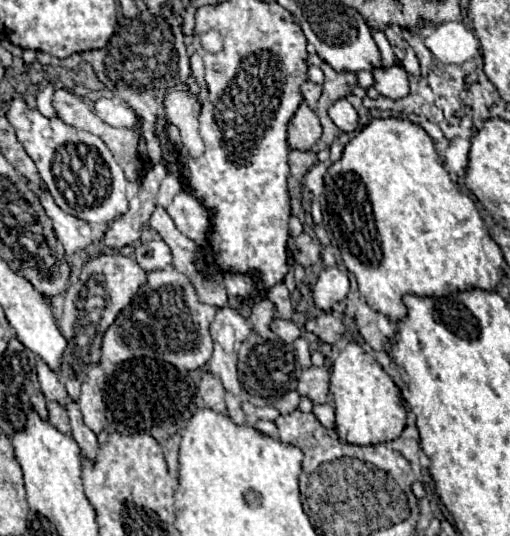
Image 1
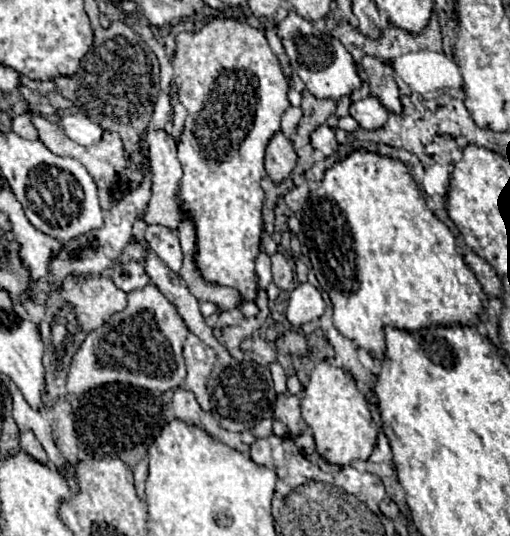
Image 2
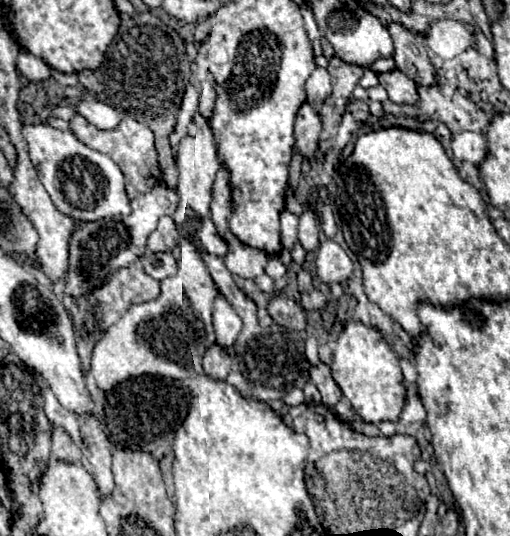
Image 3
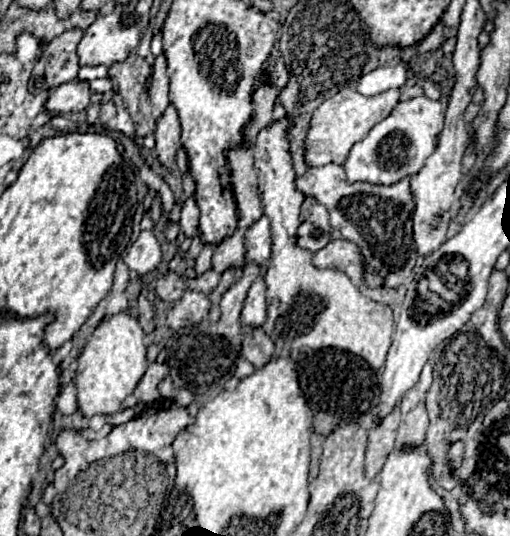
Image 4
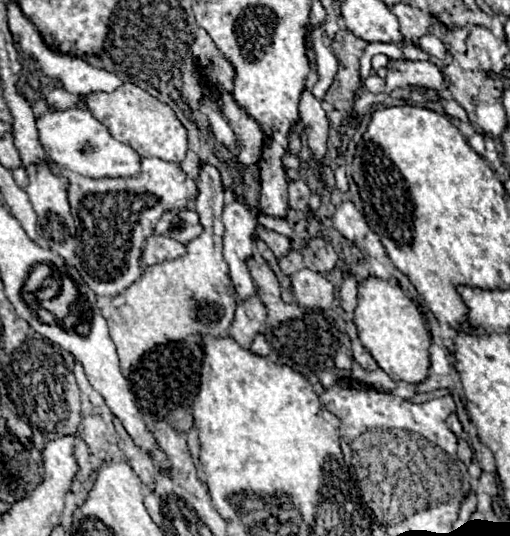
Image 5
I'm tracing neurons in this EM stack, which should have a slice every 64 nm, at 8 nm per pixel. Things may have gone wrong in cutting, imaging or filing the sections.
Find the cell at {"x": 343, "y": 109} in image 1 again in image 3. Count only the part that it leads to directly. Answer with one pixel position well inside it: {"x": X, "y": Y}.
{"x": 359, "y": 110}

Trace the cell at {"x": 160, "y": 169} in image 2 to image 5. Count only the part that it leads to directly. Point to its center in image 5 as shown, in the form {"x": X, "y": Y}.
{"x": 193, "y": 296}

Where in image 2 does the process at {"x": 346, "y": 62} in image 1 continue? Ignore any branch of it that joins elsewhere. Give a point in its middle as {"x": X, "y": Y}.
{"x": 328, "y": 71}

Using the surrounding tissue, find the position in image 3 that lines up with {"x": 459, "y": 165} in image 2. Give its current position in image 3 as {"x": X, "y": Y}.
{"x": 485, "y": 129}

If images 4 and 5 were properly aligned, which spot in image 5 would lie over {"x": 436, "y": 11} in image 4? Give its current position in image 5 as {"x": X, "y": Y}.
{"x": 33, "y": 16}

